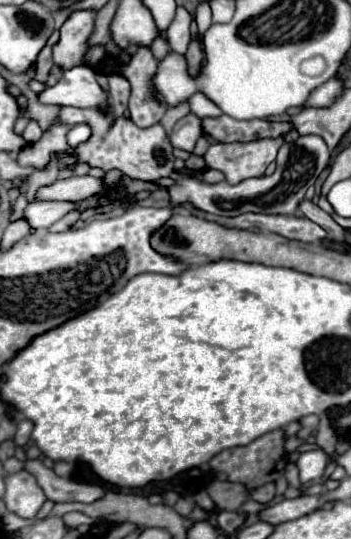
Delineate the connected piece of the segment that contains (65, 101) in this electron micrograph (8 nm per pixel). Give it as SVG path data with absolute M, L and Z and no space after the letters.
M79 65L63 73L55 87L45 89L39 95L41 103L59 107L99 107L107 105L105 91L97 85L97 75L91 67Z

